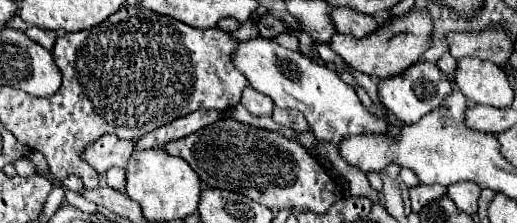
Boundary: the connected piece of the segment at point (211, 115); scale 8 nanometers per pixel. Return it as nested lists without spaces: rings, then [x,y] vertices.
[[[200,109],[196,113],[190,113],[188,117],[180,117],[160,129],[154,129],[152,133],[146,133],[144,137],[140,137],[136,141],[138,149],[148,149],[148,147],[164,147],[166,143],[178,141],[182,137],[188,137],[190,133],[196,133],[198,129],[212,125],[216,121],[222,119],[220,111],[212,111],[212,109]]]

